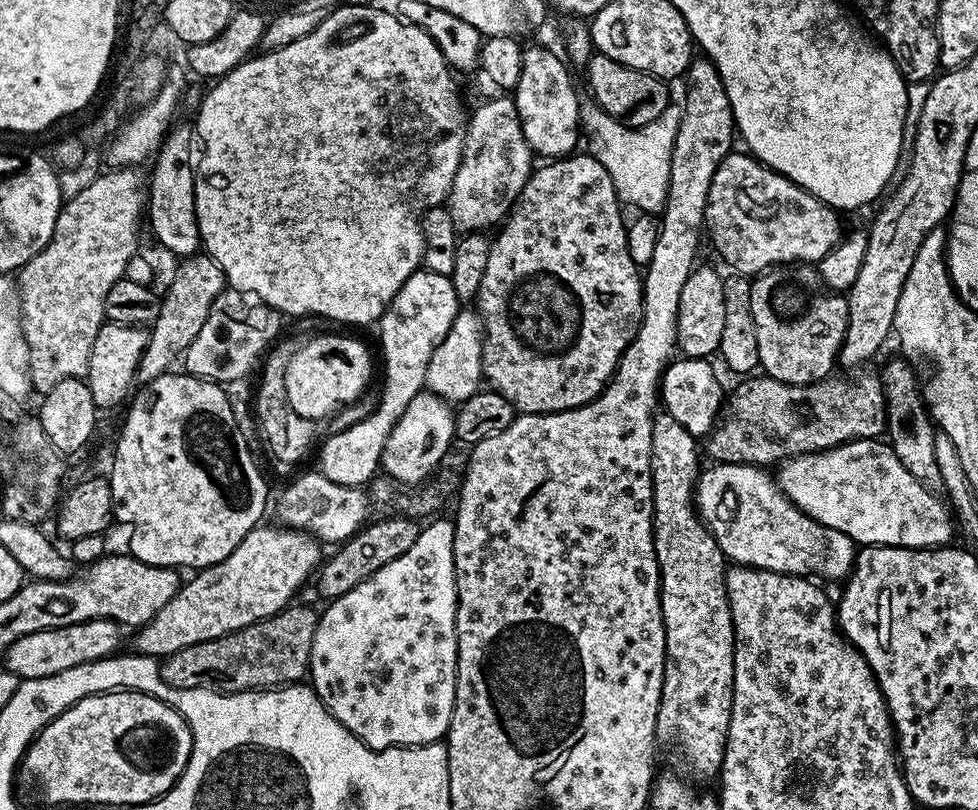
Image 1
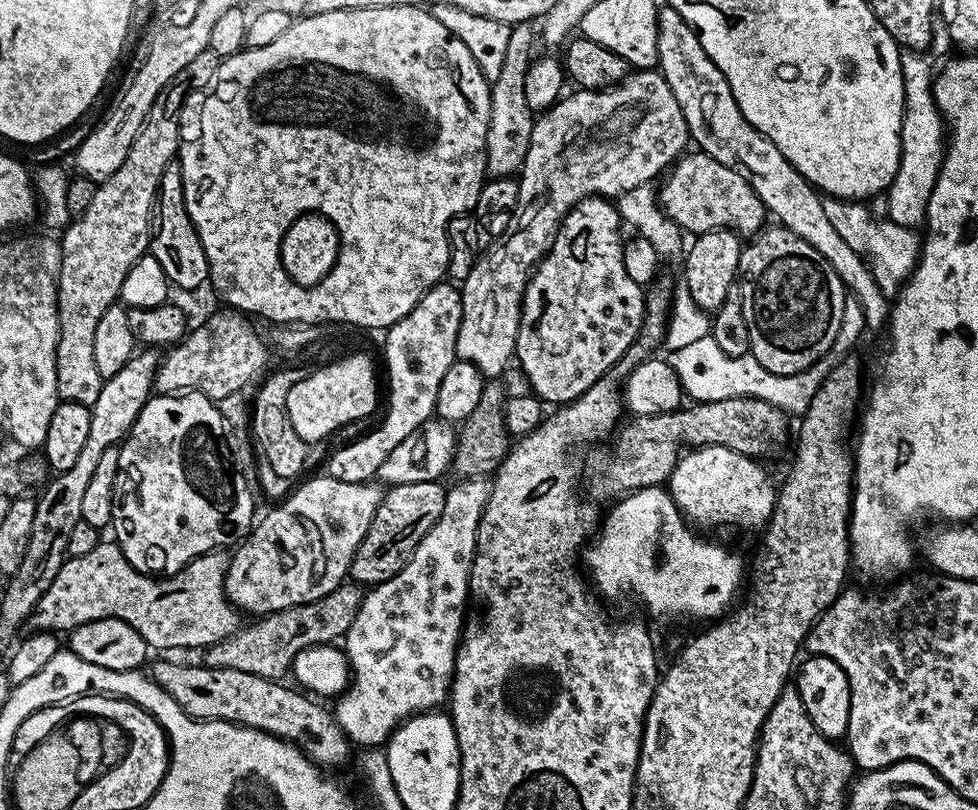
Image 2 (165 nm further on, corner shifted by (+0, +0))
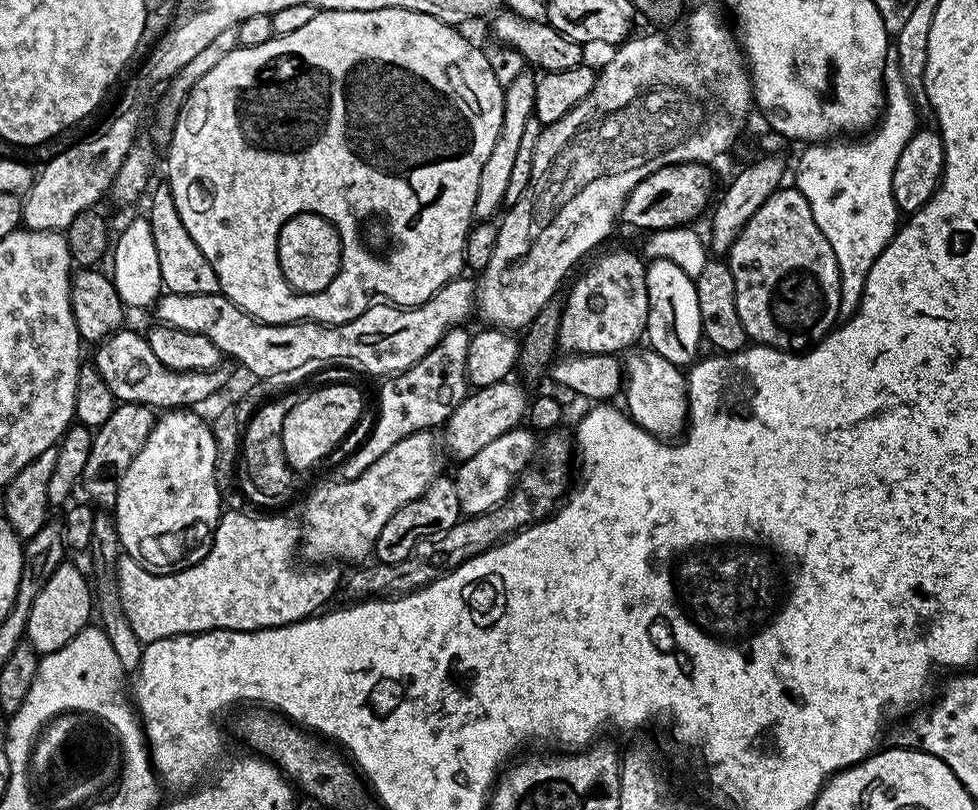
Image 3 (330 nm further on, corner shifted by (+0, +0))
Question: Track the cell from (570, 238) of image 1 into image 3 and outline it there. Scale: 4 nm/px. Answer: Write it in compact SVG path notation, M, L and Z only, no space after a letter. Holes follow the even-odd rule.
M608 252L605 256L599 256L595 257L597 260L576 281L575 279L571 281L572 289L564 296L564 313L561 316L561 326L557 336L561 353L611 356L631 349L639 341L636 339L645 335L648 326L648 295L646 294L648 270L645 261L640 261L632 252Z

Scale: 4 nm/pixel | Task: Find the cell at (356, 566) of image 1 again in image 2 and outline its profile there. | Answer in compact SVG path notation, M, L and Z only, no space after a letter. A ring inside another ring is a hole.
M440 480L410 482L409 485L394 485L381 495L380 505L370 522L370 530L366 530L366 538L358 546L352 559L351 579L361 586L381 584L402 566L414 554L418 542L426 538L430 526L438 522L442 514L442 506L446 502L446 488Z

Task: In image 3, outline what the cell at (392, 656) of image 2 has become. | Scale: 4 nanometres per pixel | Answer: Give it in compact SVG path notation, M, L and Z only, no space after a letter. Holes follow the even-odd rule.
M519 426L510 429L508 432L504 432L500 437L495 438L492 442L487 443L482 450L478 451L478 454L474 454L468 460L463 461L459 465L460 469L454 473L454 479L458 486L458 502L460 503L460 511L465 517L475 518L483 516L484 513L496 508L508 497L508 493L512 491L514 487L514 478L520 477L525 470L527 470L529 464L532 463L532 459L535 458L538 451L538 436L531 427Z

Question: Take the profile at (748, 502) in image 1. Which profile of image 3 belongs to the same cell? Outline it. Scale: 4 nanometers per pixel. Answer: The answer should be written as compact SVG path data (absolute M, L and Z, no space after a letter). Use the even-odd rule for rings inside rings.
M633 347L622 360L623 407L639 428L668 442L685 431L688 420L688 382L681 365L662 358L662 354L651 347L640 347Z

